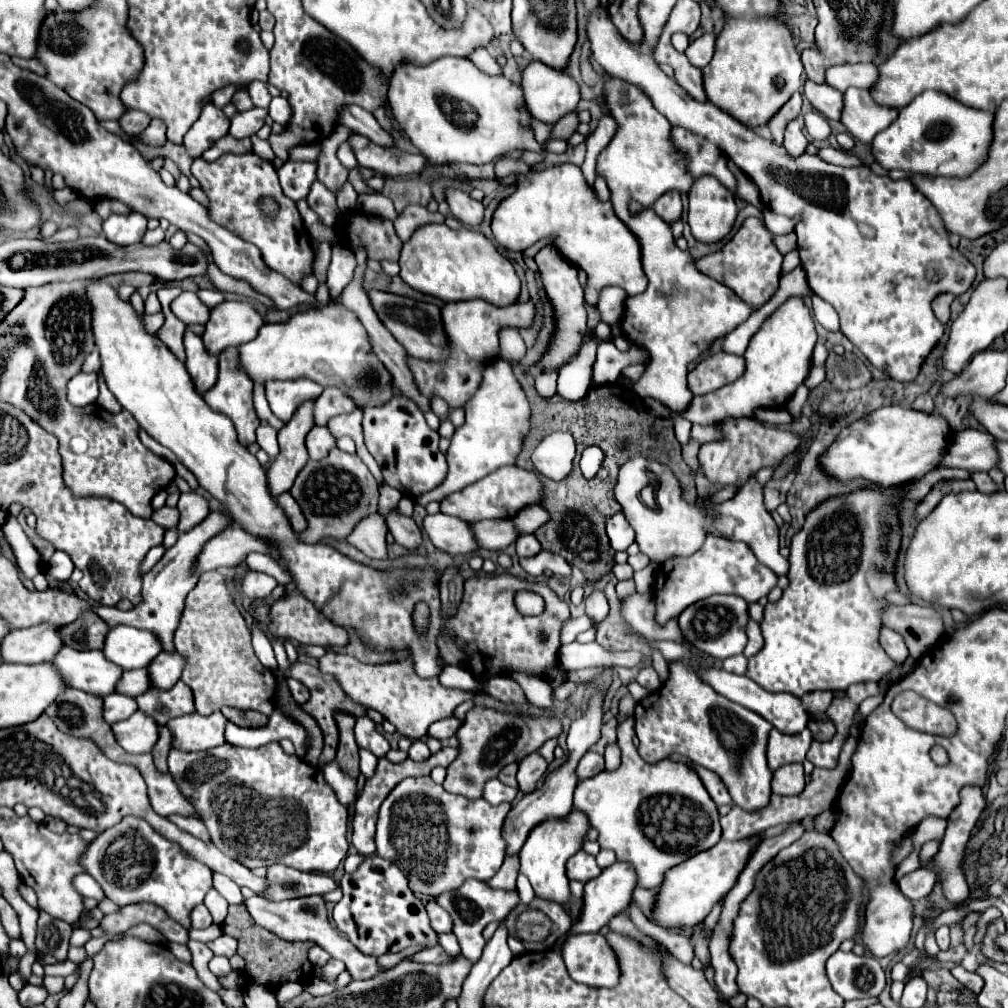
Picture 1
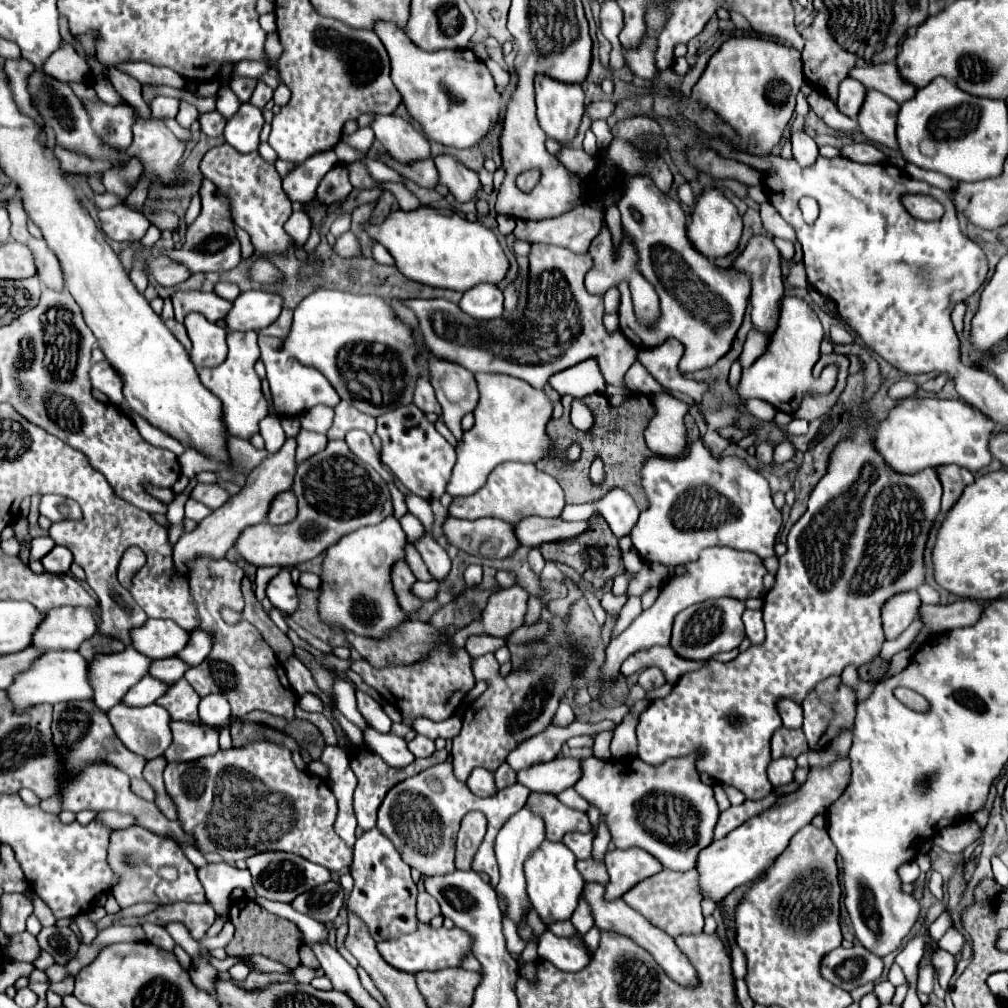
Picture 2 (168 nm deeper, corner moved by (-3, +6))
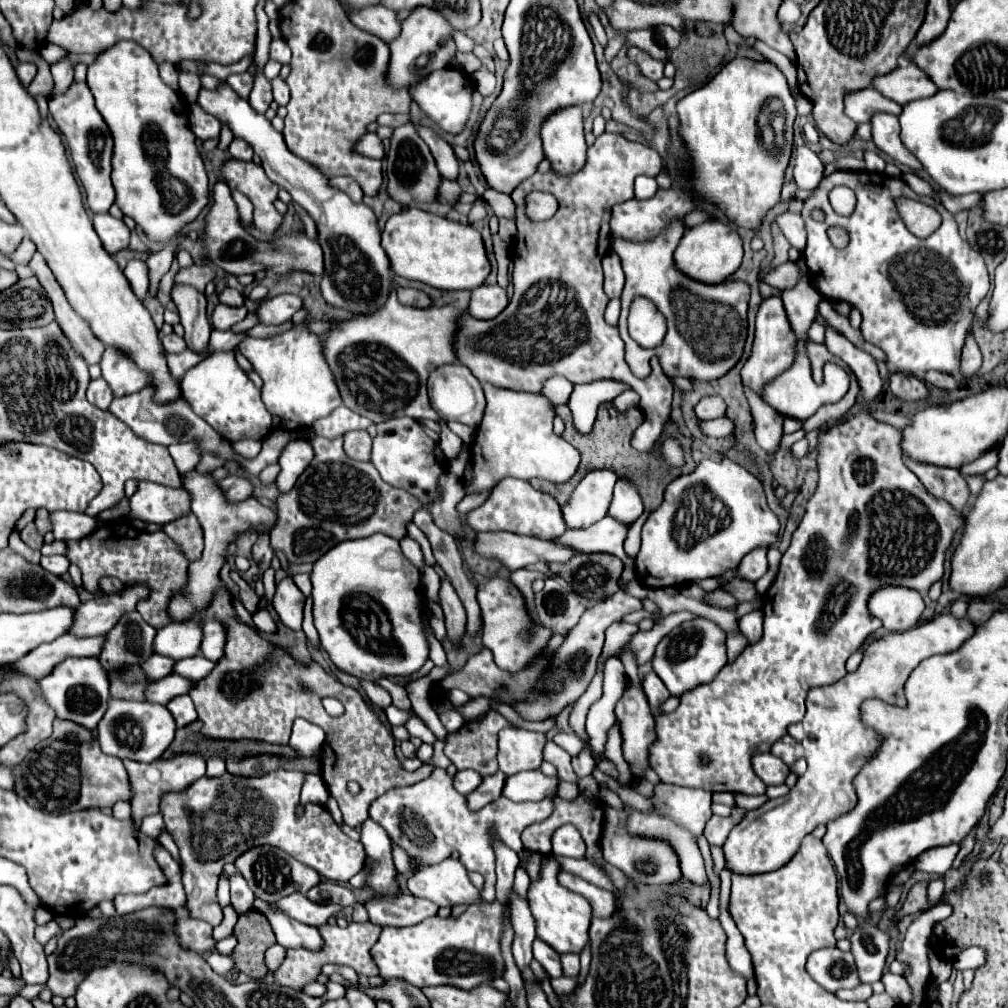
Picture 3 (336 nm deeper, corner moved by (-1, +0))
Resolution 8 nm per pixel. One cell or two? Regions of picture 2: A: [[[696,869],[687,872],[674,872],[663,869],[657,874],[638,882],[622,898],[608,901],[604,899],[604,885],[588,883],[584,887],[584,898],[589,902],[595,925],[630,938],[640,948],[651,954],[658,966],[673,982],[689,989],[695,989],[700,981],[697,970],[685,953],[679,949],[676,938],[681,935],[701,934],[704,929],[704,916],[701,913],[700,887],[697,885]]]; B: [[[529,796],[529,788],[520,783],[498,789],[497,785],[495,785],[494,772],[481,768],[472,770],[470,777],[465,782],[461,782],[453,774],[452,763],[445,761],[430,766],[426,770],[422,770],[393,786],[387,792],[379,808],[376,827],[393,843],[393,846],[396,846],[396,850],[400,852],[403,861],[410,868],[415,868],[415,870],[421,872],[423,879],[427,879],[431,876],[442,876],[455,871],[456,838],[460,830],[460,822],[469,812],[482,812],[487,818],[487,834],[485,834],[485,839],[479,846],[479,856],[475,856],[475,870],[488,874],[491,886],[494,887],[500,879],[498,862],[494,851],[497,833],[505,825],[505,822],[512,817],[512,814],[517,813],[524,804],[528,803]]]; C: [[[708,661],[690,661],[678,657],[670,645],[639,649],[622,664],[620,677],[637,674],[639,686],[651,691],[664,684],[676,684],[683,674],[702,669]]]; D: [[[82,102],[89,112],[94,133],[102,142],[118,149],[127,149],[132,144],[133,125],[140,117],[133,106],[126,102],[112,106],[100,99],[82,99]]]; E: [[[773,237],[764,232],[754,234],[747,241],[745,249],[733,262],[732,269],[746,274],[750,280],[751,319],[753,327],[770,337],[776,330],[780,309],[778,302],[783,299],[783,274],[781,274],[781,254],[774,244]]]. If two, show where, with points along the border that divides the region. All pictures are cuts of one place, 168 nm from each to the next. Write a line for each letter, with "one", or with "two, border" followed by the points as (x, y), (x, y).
A: two, border (621, 899), (657, 928), (662, 929), (675, 939)
B: two, border (463, 783), (477, 795), (491, 796), (498, 791)
C: two, border (637, 674), (645, 667), (655, 666), (661, 671), (666, 682)
D: one
E: one

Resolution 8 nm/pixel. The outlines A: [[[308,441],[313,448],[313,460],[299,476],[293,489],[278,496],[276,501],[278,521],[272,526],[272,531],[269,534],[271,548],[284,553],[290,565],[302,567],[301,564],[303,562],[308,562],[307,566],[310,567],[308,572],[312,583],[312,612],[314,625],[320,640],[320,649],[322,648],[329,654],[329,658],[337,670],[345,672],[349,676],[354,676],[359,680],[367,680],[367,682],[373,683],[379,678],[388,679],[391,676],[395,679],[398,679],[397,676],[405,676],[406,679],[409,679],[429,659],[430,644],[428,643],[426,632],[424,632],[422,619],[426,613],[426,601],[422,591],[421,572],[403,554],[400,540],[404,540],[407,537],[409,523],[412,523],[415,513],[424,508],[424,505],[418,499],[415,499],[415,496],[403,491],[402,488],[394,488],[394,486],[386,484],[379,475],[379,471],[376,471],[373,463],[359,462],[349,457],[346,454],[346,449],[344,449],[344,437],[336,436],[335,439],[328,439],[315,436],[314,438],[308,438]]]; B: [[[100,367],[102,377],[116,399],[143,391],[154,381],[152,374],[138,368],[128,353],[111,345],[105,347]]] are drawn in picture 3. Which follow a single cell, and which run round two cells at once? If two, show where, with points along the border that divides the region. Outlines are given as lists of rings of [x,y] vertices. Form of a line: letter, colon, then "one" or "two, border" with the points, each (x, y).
A: two, border (399, 541), (381, 532), (373, 533), (366, 537), (344, 539), (328, 549), (310, 567)
B: one

